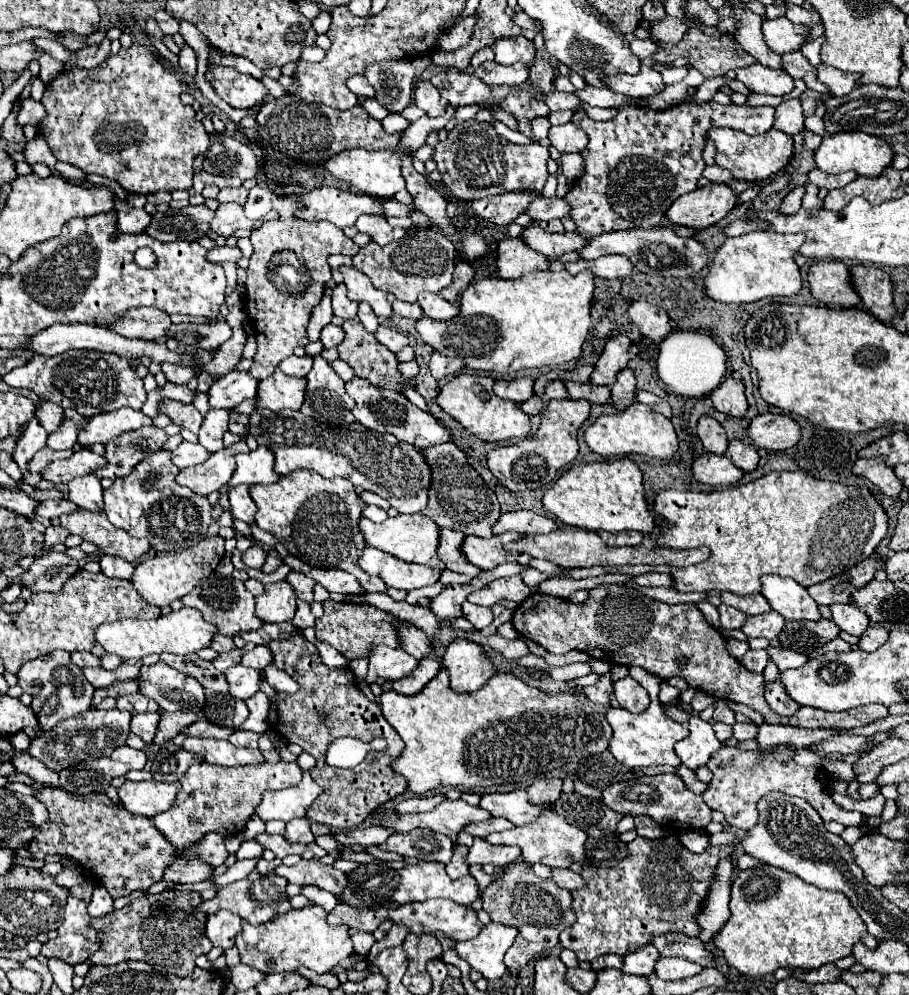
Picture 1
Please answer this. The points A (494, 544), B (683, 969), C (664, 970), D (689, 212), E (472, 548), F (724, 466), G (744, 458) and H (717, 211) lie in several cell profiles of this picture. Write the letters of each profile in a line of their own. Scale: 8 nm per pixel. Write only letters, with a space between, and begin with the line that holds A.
A E
B C
D H
F
G

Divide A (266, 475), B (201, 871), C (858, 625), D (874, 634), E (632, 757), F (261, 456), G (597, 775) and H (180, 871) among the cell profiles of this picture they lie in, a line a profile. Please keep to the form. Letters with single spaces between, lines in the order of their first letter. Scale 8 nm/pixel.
A F
B H
C
D
E
G

